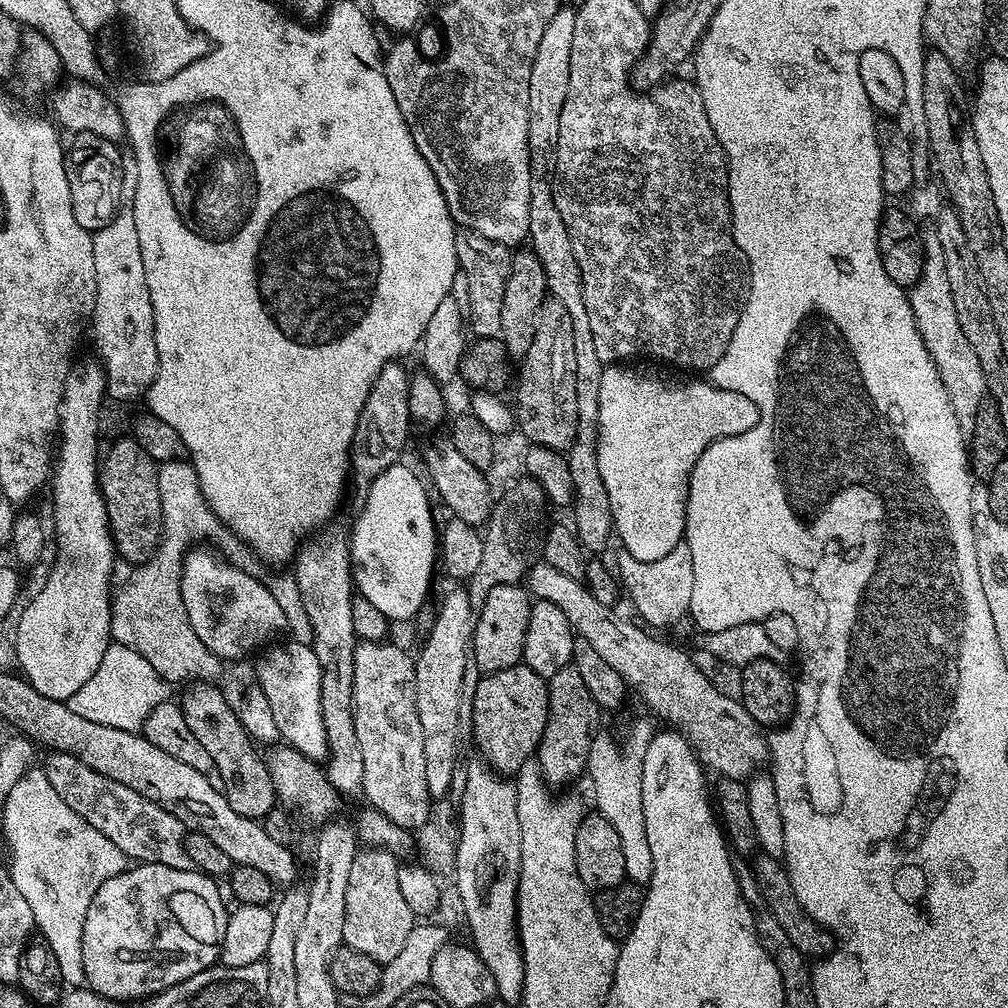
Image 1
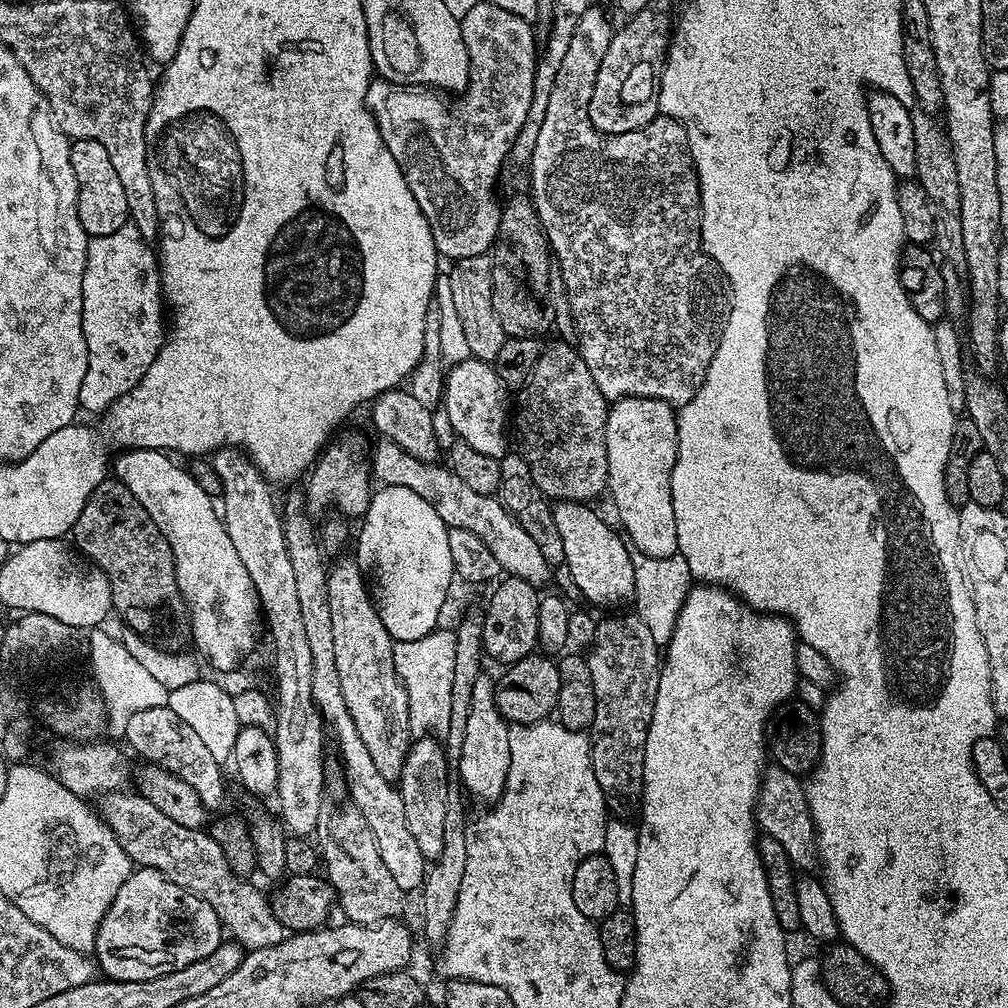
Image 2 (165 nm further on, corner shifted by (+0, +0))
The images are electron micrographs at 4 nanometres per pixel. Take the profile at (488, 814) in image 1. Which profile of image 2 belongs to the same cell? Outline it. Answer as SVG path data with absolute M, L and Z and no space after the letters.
M481 674L470 693L469 714L466 717L466 736L463 739L462 756L458 762L458 780L465 793L473 792L480 800L499 800L506 786L506 774L510 766L509 721L496 705L496 680Z

